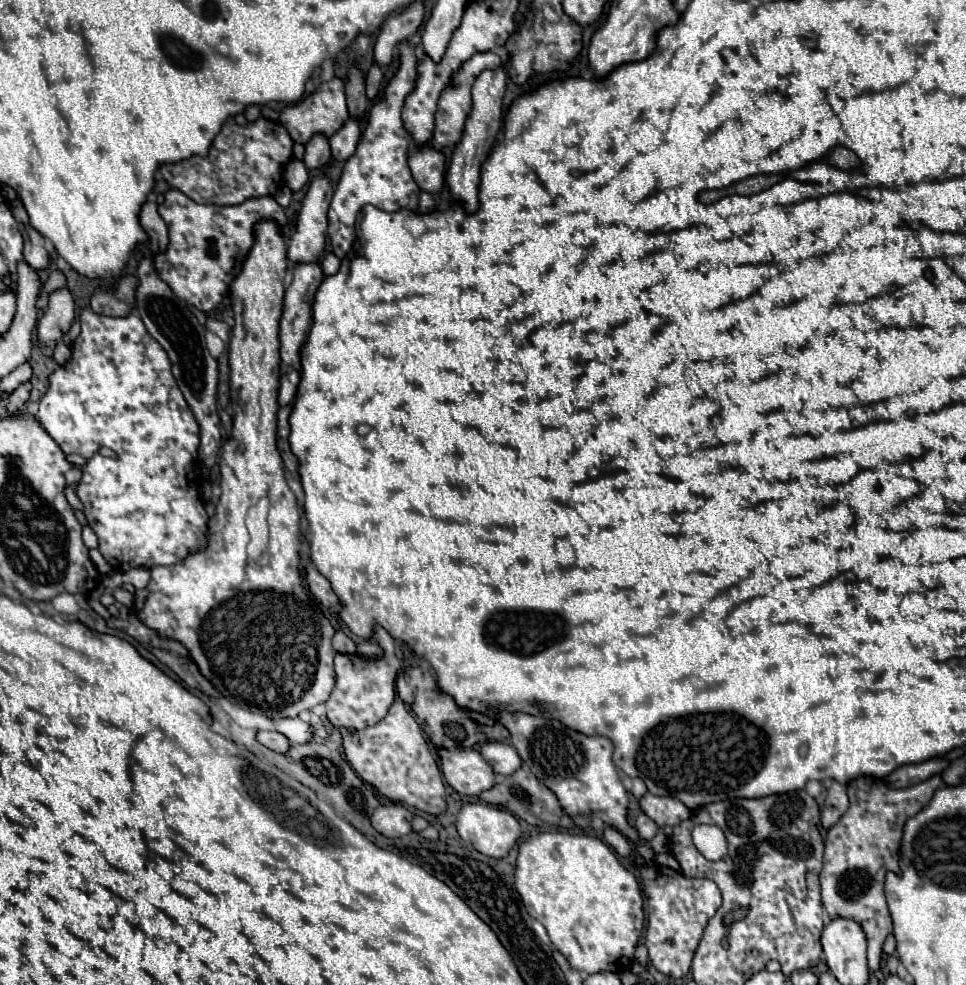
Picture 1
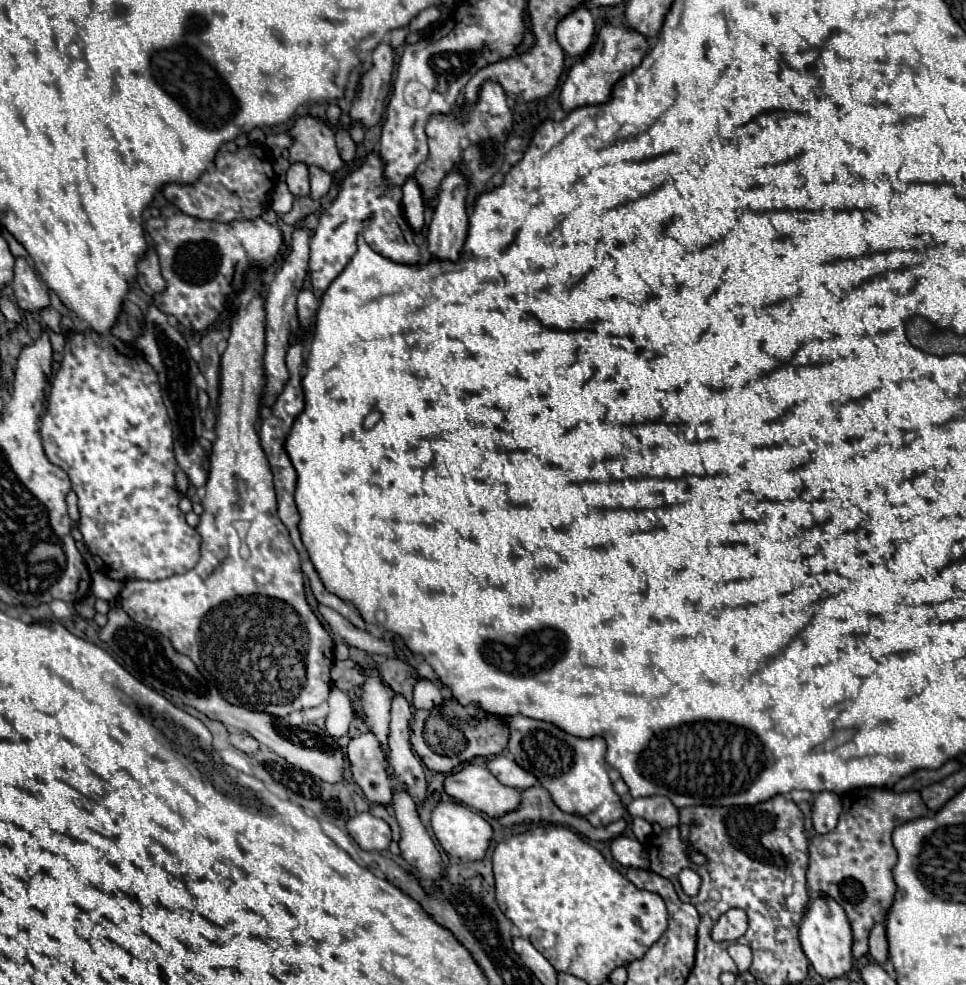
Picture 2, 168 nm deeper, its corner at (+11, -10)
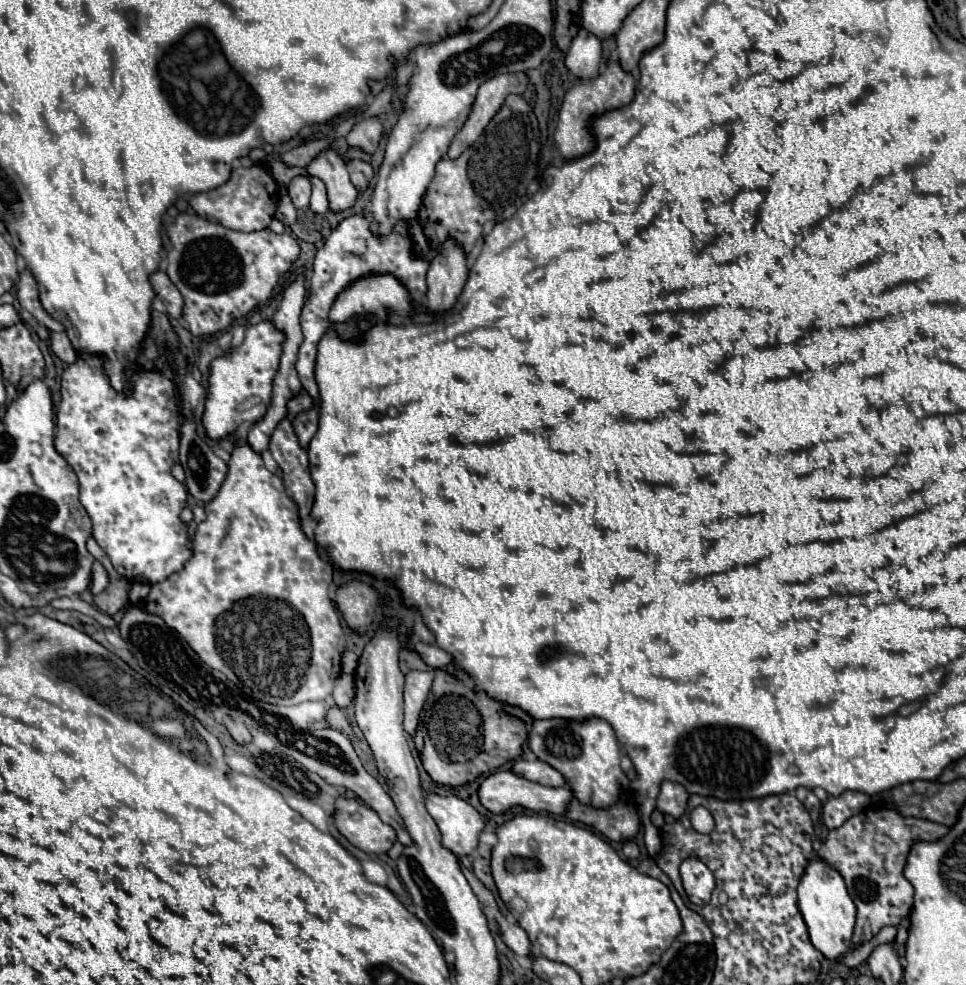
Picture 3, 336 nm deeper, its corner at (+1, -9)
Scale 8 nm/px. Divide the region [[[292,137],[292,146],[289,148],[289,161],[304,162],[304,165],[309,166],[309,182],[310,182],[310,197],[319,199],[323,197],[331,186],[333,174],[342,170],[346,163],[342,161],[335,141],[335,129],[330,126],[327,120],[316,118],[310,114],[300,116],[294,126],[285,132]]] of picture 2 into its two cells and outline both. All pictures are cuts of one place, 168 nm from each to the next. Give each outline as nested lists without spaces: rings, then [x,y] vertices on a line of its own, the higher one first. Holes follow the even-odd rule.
[[[310,114],[300,116],[285,133],[294,141],[289,148],[291,163],[304,162],[309,167],[316,165],[333,174],[346,166],[336,145],[335,129],[327,120]]]
[[[310,165],[309,167],[309,182],[310,182],[310,197],[312,199],[319,199],[323,197],[331,186],[333,180],[333,173],[328,173],[319,166]]]

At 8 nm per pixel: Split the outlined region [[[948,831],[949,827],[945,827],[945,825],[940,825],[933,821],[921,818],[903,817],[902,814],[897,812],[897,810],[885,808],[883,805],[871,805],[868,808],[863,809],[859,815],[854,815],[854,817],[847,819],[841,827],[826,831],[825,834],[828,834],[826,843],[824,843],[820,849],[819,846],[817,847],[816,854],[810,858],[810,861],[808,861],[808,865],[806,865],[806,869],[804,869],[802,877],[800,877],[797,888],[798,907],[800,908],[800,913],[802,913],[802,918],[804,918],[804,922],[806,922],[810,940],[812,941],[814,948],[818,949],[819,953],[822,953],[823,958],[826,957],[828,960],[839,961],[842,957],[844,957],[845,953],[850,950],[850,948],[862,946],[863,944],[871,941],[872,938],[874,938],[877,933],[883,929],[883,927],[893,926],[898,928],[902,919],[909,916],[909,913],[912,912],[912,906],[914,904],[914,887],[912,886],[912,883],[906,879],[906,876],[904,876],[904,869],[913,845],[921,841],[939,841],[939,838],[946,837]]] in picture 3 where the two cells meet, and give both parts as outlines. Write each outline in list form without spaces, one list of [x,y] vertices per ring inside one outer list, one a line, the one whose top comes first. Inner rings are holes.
[[[883,805],[869,806],[859,815],[854,815],[841,827],[826,831],[826,843],[816,849],[816,854],[822,857],[831,867],[837,869],[845,881],[845,885],[856,910],[856,921],[852,934],[852,947],[862,946],[874,938],[885,926],[897,927],[902,919],[909,916],[914,904],[914,887],[904,876],[904,869],[913,845],[921,841],[934,842],[948,834],[949,827],[914,817],[903,817],[897,810],[885,808]]]
[[[815,854],[810,858],[797,888],[798,907],[806,922],[812,945],[823,958],[839,961],[852,948],[851,939],[857,910],[837,869]]]

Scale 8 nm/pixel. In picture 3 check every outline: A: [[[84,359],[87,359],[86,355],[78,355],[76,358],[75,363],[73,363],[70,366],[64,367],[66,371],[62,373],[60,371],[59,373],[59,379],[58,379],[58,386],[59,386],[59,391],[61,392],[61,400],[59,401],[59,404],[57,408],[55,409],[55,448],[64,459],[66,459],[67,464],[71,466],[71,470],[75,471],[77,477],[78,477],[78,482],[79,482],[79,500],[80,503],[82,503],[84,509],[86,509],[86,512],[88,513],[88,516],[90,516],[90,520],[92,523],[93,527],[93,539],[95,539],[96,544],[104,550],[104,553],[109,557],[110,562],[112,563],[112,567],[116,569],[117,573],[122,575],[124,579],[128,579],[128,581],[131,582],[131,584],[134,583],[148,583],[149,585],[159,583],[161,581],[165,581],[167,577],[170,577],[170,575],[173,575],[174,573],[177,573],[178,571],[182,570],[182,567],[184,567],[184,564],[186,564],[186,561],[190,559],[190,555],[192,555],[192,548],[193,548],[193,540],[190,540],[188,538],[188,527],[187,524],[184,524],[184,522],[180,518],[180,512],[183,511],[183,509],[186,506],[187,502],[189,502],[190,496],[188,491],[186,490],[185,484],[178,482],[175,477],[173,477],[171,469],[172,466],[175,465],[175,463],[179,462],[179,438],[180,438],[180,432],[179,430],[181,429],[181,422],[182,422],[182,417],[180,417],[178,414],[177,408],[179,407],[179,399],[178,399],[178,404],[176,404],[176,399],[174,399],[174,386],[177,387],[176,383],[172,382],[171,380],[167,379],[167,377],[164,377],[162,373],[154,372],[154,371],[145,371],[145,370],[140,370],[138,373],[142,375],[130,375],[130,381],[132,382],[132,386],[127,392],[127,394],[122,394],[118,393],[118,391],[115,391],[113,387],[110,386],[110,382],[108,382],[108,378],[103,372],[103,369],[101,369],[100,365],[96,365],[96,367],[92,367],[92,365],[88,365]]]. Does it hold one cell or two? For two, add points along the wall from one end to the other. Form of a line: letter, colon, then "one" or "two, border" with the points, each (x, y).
A: one

